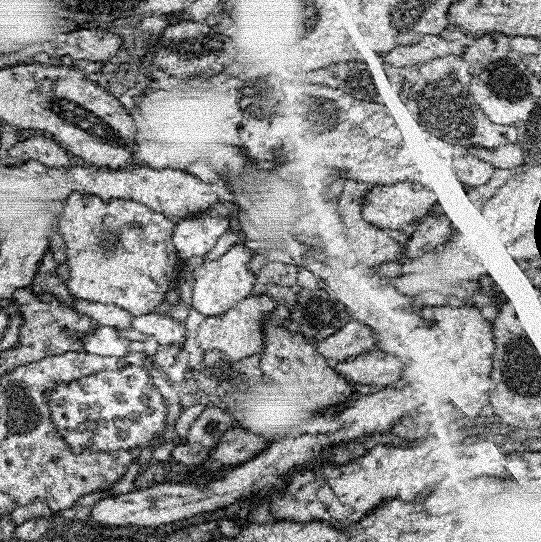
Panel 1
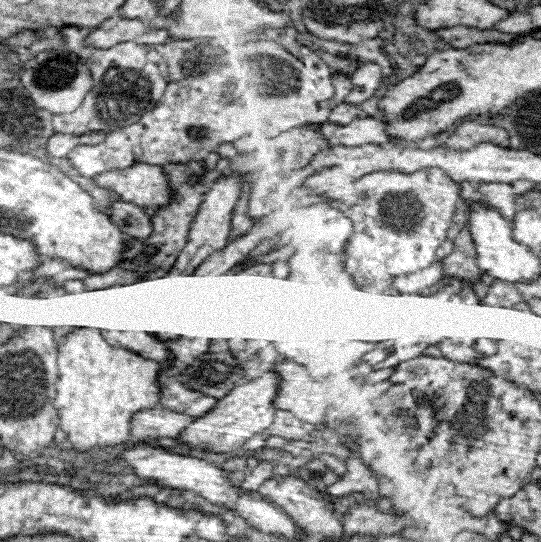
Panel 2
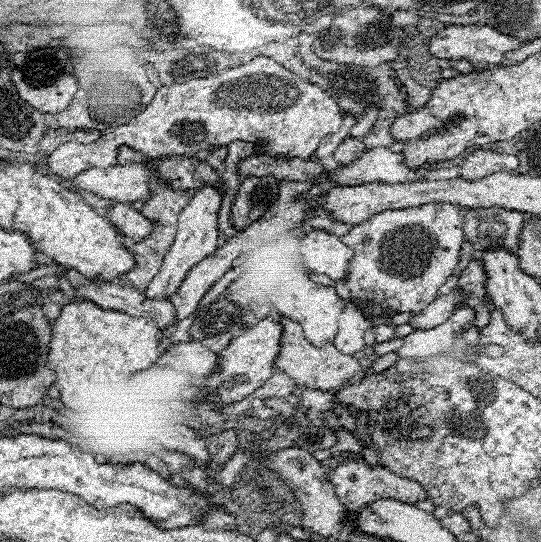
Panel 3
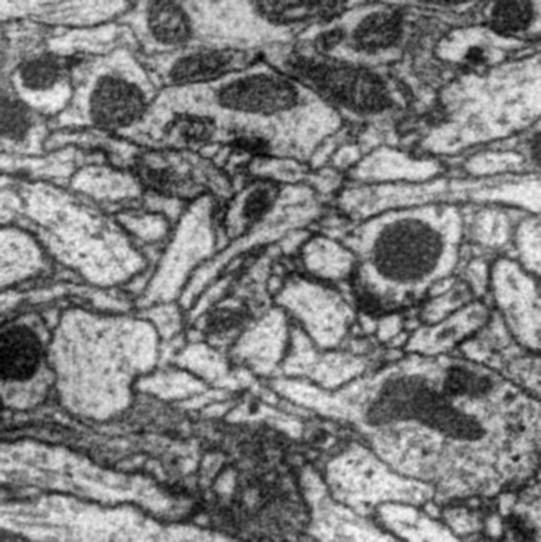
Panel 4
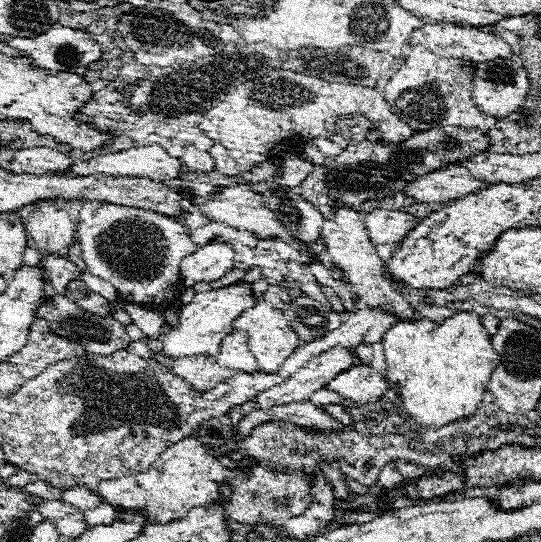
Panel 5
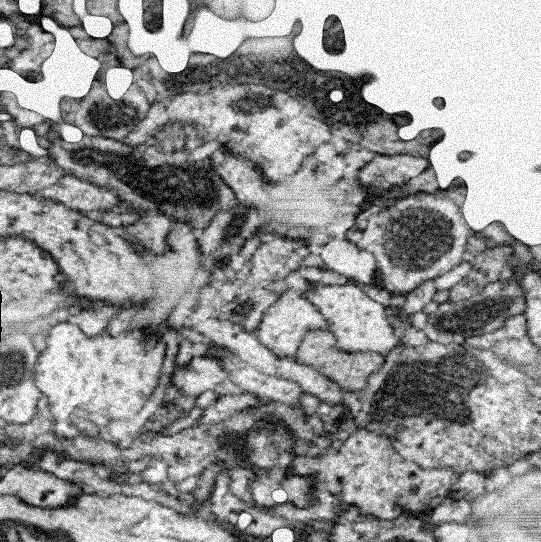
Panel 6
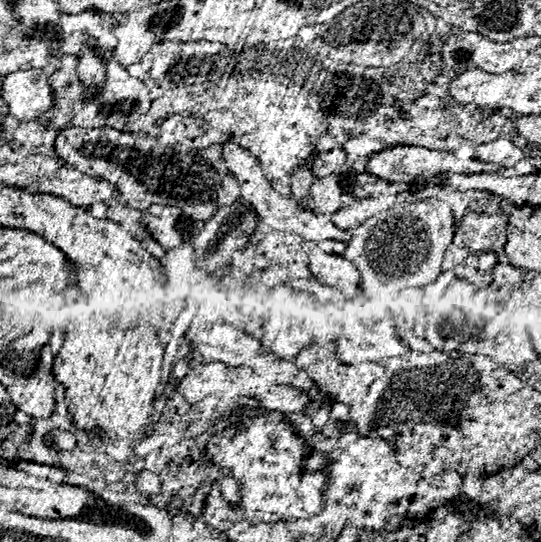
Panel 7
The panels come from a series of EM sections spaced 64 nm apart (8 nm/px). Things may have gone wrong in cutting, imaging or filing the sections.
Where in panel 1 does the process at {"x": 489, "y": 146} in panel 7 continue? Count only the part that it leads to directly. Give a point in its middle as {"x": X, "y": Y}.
{"x": 38, "y": 148}

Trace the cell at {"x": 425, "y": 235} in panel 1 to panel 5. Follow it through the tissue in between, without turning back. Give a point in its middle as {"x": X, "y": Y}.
{"x": 383, "y": 226}

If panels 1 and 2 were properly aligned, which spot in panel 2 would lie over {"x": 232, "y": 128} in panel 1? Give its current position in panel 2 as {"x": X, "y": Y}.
{"x": 305, "y": 107}

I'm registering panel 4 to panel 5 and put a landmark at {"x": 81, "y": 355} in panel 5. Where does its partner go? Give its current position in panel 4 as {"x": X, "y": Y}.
{"x": 459, "y": 355}

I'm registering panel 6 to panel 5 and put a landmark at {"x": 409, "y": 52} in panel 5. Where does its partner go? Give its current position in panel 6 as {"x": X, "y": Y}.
{"x": 121, "y": 60}

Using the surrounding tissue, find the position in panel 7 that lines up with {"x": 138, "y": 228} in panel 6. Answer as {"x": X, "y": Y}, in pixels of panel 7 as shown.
{"x": 139, "y": 220}

